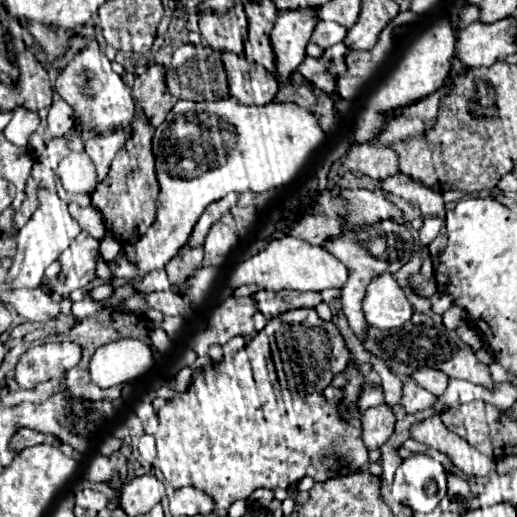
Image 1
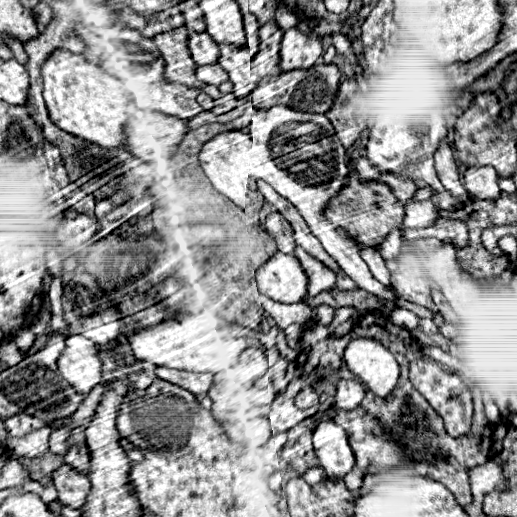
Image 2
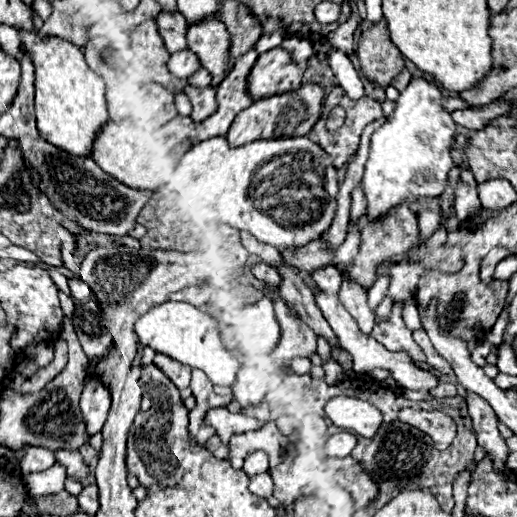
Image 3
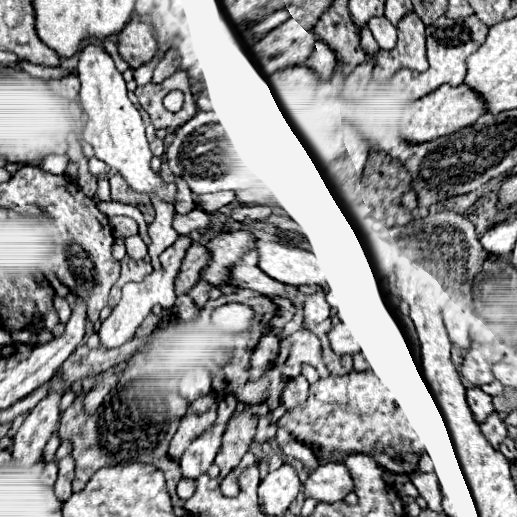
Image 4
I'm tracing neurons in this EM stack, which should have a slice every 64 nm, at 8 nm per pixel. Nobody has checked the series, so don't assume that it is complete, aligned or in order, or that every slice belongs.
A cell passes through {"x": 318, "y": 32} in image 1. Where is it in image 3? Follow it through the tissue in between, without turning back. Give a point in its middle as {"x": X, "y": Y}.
{"x": 182, "y": 65}

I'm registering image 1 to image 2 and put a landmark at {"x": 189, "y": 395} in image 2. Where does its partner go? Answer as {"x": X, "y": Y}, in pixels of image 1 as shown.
{"x": 279, "y": 316}

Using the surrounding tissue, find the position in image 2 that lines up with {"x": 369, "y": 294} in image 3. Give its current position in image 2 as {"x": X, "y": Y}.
{"x": 381, "y": 248}

